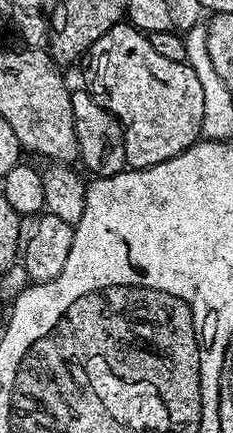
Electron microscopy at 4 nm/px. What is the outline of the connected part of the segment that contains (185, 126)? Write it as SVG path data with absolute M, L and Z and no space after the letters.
M121 20L88 49L84 66L85 87L90 88L92 99L114 114L124 129L126 160L133 170L162 164L182 152L186 152L201 137L202 84L194 76L194 68L185 62L166 60L154 52L149 35L127 21Z

